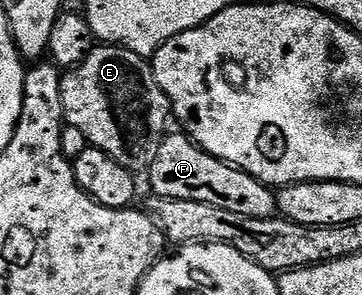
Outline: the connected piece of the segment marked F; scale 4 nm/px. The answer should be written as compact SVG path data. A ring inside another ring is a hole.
M165 134L164 140L160 142L158 157L154 157L152 166L146 172L146 178L152 182L153 196L218 205L218 209L226 209L229 213L242 213L242 217L271 219L277 214L277 192L267 183L262 183L250 173L206 153L197 143L193 143L187 134L172 134Z

